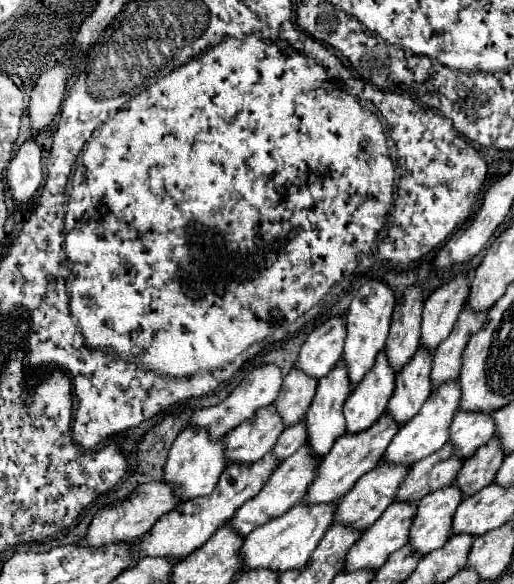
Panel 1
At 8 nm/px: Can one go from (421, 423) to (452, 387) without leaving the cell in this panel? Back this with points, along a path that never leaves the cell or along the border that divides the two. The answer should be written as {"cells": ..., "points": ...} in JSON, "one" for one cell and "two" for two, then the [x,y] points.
{"cells":"one","points":[[430,420],[448,407]]}

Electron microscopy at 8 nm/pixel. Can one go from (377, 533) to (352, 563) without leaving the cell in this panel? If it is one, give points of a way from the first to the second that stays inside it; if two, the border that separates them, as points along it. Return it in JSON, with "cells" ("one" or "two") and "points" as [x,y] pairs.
{"cells":"one","points":[[371,555]]}

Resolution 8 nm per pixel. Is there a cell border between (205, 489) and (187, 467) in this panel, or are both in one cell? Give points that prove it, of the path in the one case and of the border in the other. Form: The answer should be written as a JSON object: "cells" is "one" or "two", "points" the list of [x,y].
{"cells":"one","points":[[202,491]]}

